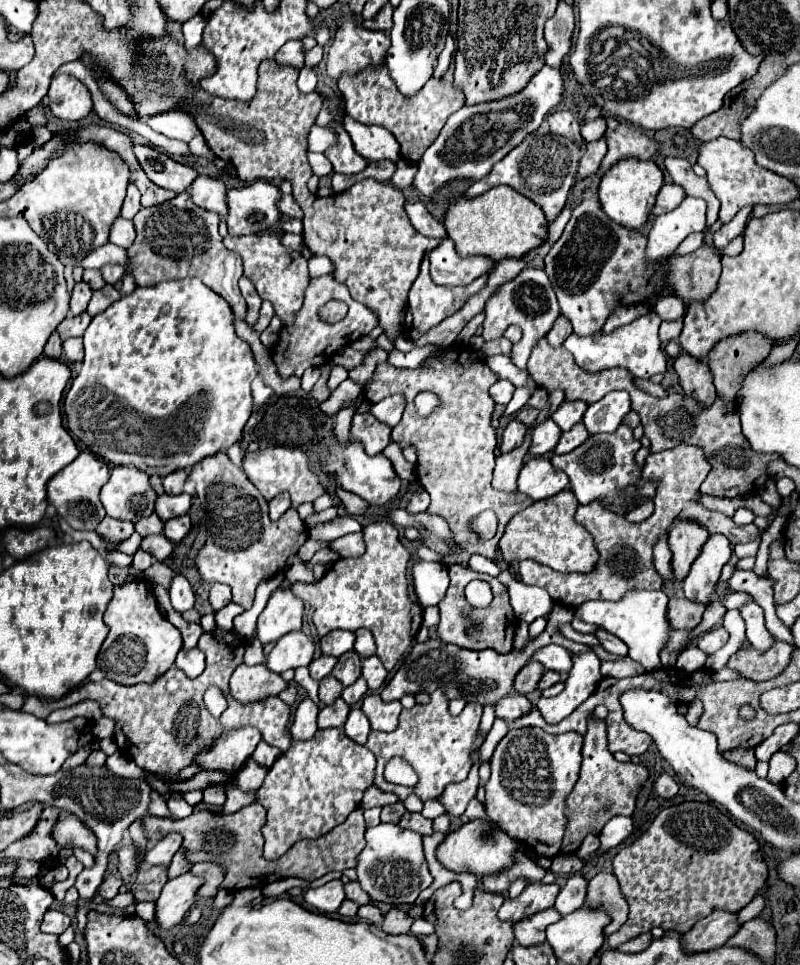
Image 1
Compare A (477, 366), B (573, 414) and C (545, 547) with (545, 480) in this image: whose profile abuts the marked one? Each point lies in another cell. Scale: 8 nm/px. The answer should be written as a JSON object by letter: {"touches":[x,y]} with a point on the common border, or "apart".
{"A":{"touches":[526,494]},"B":"apart","C":{"touches":[552,495]}}

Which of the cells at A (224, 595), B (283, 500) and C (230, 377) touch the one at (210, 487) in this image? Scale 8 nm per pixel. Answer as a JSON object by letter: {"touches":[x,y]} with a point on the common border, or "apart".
{"A":{"touches":[227,585]},"B":{"touches":[269,516]},"C":{"touches":[207,456]}}

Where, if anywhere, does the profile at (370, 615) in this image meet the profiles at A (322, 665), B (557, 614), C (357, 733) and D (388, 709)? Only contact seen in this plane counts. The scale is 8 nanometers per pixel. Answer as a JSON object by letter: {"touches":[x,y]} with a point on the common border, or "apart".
{"A":"apart","B":{"touches":[408,649]},"C":"apart","D":"apart"}

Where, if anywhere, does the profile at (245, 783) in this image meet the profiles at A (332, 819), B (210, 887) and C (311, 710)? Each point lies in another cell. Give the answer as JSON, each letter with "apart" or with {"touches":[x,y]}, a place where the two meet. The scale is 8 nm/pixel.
{"A":{"touches":[262,781]},"B":"apart","C":"apart"}

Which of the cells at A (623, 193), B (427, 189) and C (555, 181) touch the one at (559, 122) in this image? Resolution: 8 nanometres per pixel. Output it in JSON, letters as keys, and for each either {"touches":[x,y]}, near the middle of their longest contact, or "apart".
{"A":"apart","B":{"touches":[548,114]},"C":{"touches":[565,137]}}

